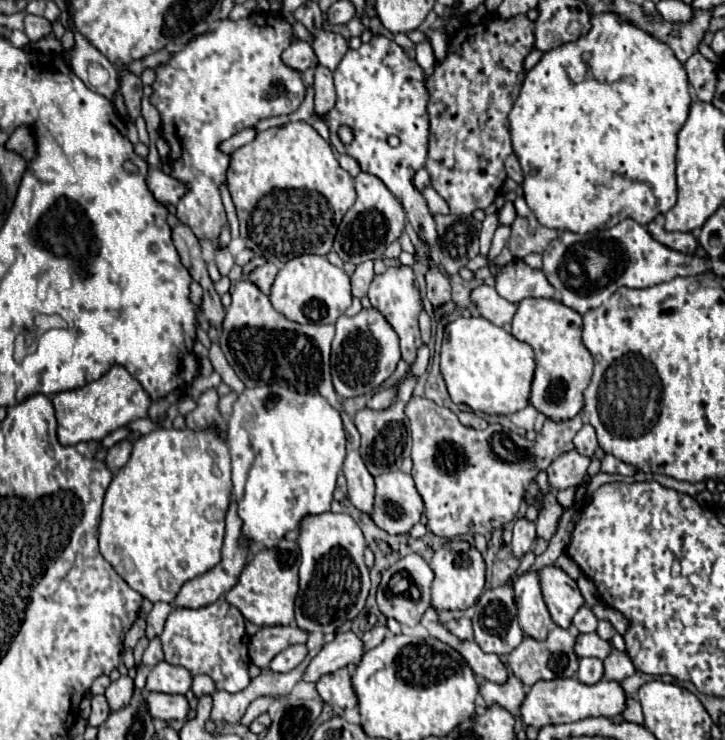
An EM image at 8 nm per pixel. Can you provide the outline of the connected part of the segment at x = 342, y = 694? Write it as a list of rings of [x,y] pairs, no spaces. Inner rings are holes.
[[[347,668],[331,672],[329,676],[323,676],[317,682],[317,690],[319,690],[319,696],[323,698],[323,702],[333,706],[333,710],[337,710],[337,712],[357,706],[357,694],[353,690]]]

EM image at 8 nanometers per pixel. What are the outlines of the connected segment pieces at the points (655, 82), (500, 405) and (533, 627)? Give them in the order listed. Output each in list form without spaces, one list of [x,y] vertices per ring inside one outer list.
[[[597,14],[591,18],[591,30],[587,36],[581,36],[575,42],[563,44],[543,54],[533,70],[527,72],[521,94],[509,114],[511,120],[511,136],[513,136],[513,152],[517,154],[523,168],[523,196],[527,206],[539,224],[553,230],[569,230],[577,234],[595,232],[601,228],[611,228],[627,218],[635,220],[641,226],[647,226],[649,220],[657,214],[665,214],[677,202],[677,184],[675,184],[675,152],[677,152],[677,132],[687,120],[691,96],[687,92],[687,74],[683,64],[669,52],[669,46],[651,38],[649,34],[633,28],[633,24],[625,24],[617,20],[613,14]]]
[[[457,318],[445,328],[445,342],[441,344],[441,374],[447,390],[457,404],[467,404],[475,412],[485,414],[513,414],[529,404],[533,380],[533,348],[489,320]]]
[[[533,570],[521,572],[513,588],[515,588],[515,604],[519,608],[519,624],[523,632],[531,638],[545,640],[545,636],[553,626],[553,620],[541,596],[539,572]]]

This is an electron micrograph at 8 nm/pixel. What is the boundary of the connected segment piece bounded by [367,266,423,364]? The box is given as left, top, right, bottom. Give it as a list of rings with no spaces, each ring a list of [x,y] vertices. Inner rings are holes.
[[[389,266],[383,274],[375,274],[373,282],[369,284],[367,296],[369,296],[371,304],[387,316],[389,324],[399,334],[401,358],[405,362],[413,364],[415,356],[417,356],[417,348],[423,344],[421,336],[419,336],[419,324],[417,324],[417,316],[421,312],[421,296],[419,296],[419,286],[415,282],[413,268],[411,266]]]

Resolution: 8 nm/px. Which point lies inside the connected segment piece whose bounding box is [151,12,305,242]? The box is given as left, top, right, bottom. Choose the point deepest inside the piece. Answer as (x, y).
(227, 80)

